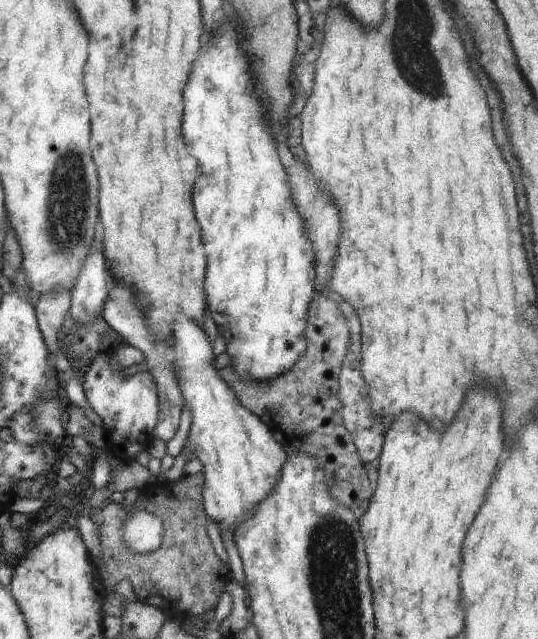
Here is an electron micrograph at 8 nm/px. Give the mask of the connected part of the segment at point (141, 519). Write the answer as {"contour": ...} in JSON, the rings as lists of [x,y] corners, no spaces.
{"contour":[[[135,510],[122,525],[122,540],[135,554],[150,554],[162,545],[162,519],[145,510]]]}

